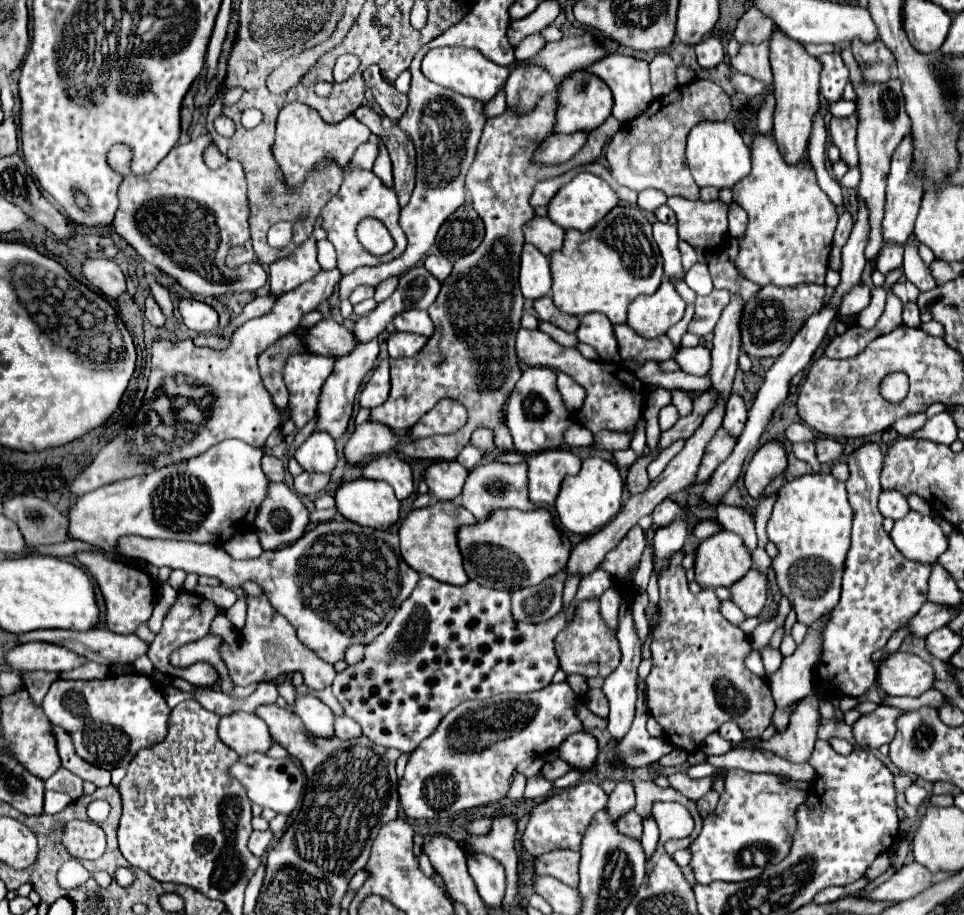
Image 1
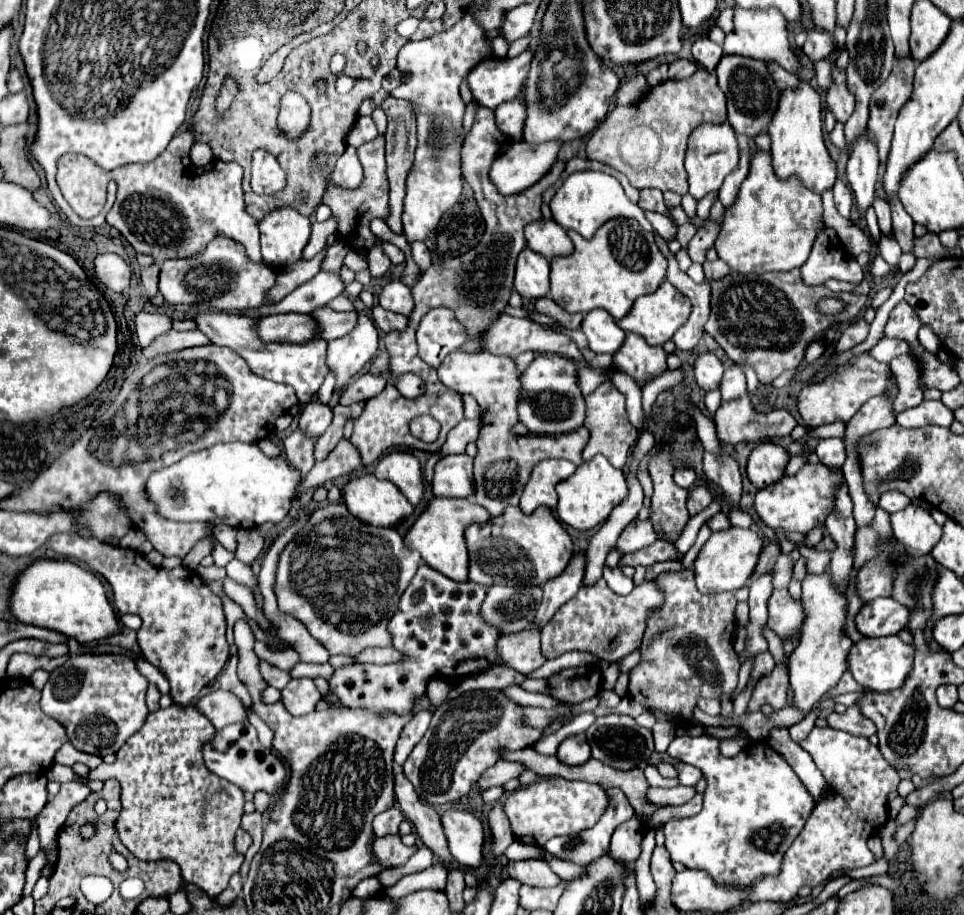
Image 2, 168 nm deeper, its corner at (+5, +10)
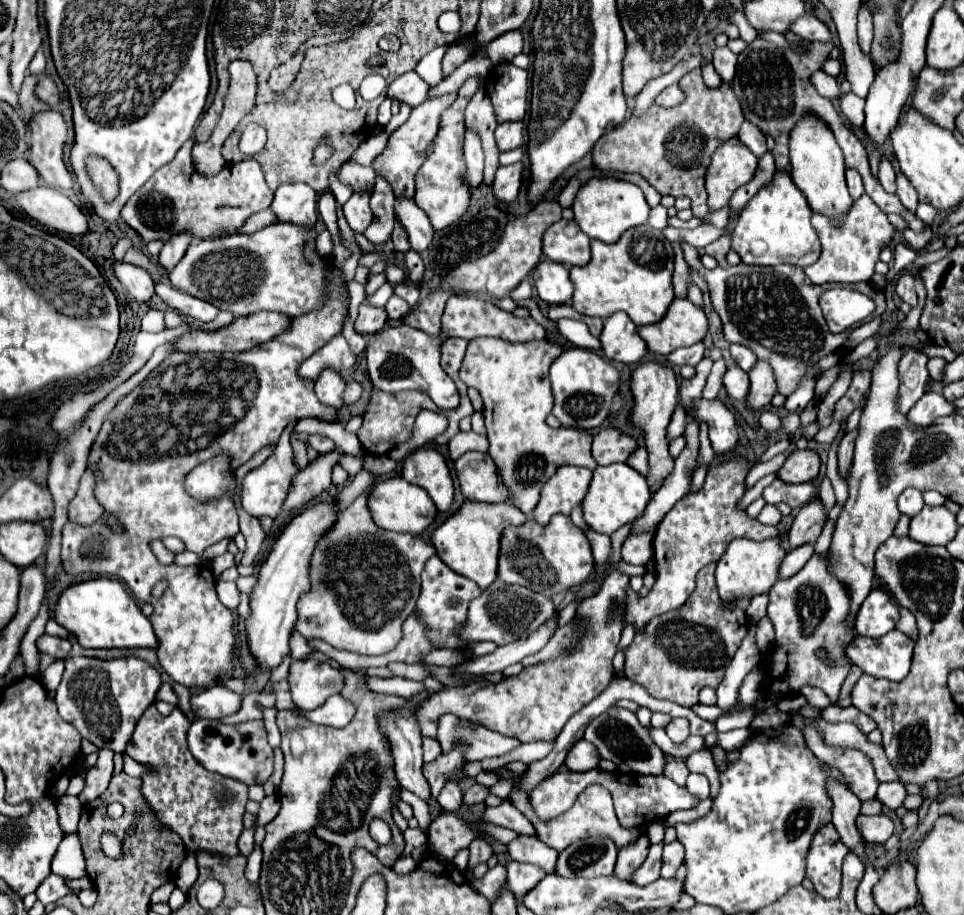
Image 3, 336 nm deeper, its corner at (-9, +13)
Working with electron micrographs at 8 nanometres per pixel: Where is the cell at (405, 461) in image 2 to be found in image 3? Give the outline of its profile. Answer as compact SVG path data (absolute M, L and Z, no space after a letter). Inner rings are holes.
M421 447L419 451L411 453L403 463L403 479L407 483L423 487L439 511L451 509L455 485L451 469L439 451Z

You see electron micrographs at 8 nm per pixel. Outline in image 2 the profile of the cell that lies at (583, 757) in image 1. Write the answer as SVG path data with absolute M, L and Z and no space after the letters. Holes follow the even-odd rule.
M575 734L575 736L565 738L565 740L559 744L557 758L559 758L563 764L569 764L569 766L585 764L585 762L591 758L591 748L589 748L587 736L585 736L585 734Z

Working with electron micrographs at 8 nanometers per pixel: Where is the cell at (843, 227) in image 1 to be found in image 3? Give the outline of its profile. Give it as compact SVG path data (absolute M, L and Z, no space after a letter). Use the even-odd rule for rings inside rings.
M847 169L845 173L847 177L847 185L849 185L849 193L853 199L859 199L863 195L863 181L861 181L861 175L855 171L855 169Z

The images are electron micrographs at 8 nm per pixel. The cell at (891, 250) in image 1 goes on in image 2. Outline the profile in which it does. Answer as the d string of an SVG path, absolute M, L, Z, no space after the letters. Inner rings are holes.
M875 200L873 208L877 212L877 220L879 220L879 228L885 236L893 238L893 226L891 226L891 206L887 200Z

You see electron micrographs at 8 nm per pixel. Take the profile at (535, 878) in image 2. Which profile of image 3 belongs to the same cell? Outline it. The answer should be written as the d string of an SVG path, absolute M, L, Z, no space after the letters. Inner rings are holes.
M519 835L511 843L507 843L507 851L509 851L511 859L523 861L523 863L535 863L535 865L543 867L547 873L553 873L555 859L559 855L555 849L547 847L535 835Z

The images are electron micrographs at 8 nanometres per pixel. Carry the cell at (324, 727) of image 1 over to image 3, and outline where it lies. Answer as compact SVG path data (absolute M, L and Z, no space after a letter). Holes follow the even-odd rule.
M317 659L293 661L289 667L289 689L293 703L301 709L317 709L331 695L341 693L345 681L339 667L321 663Z

